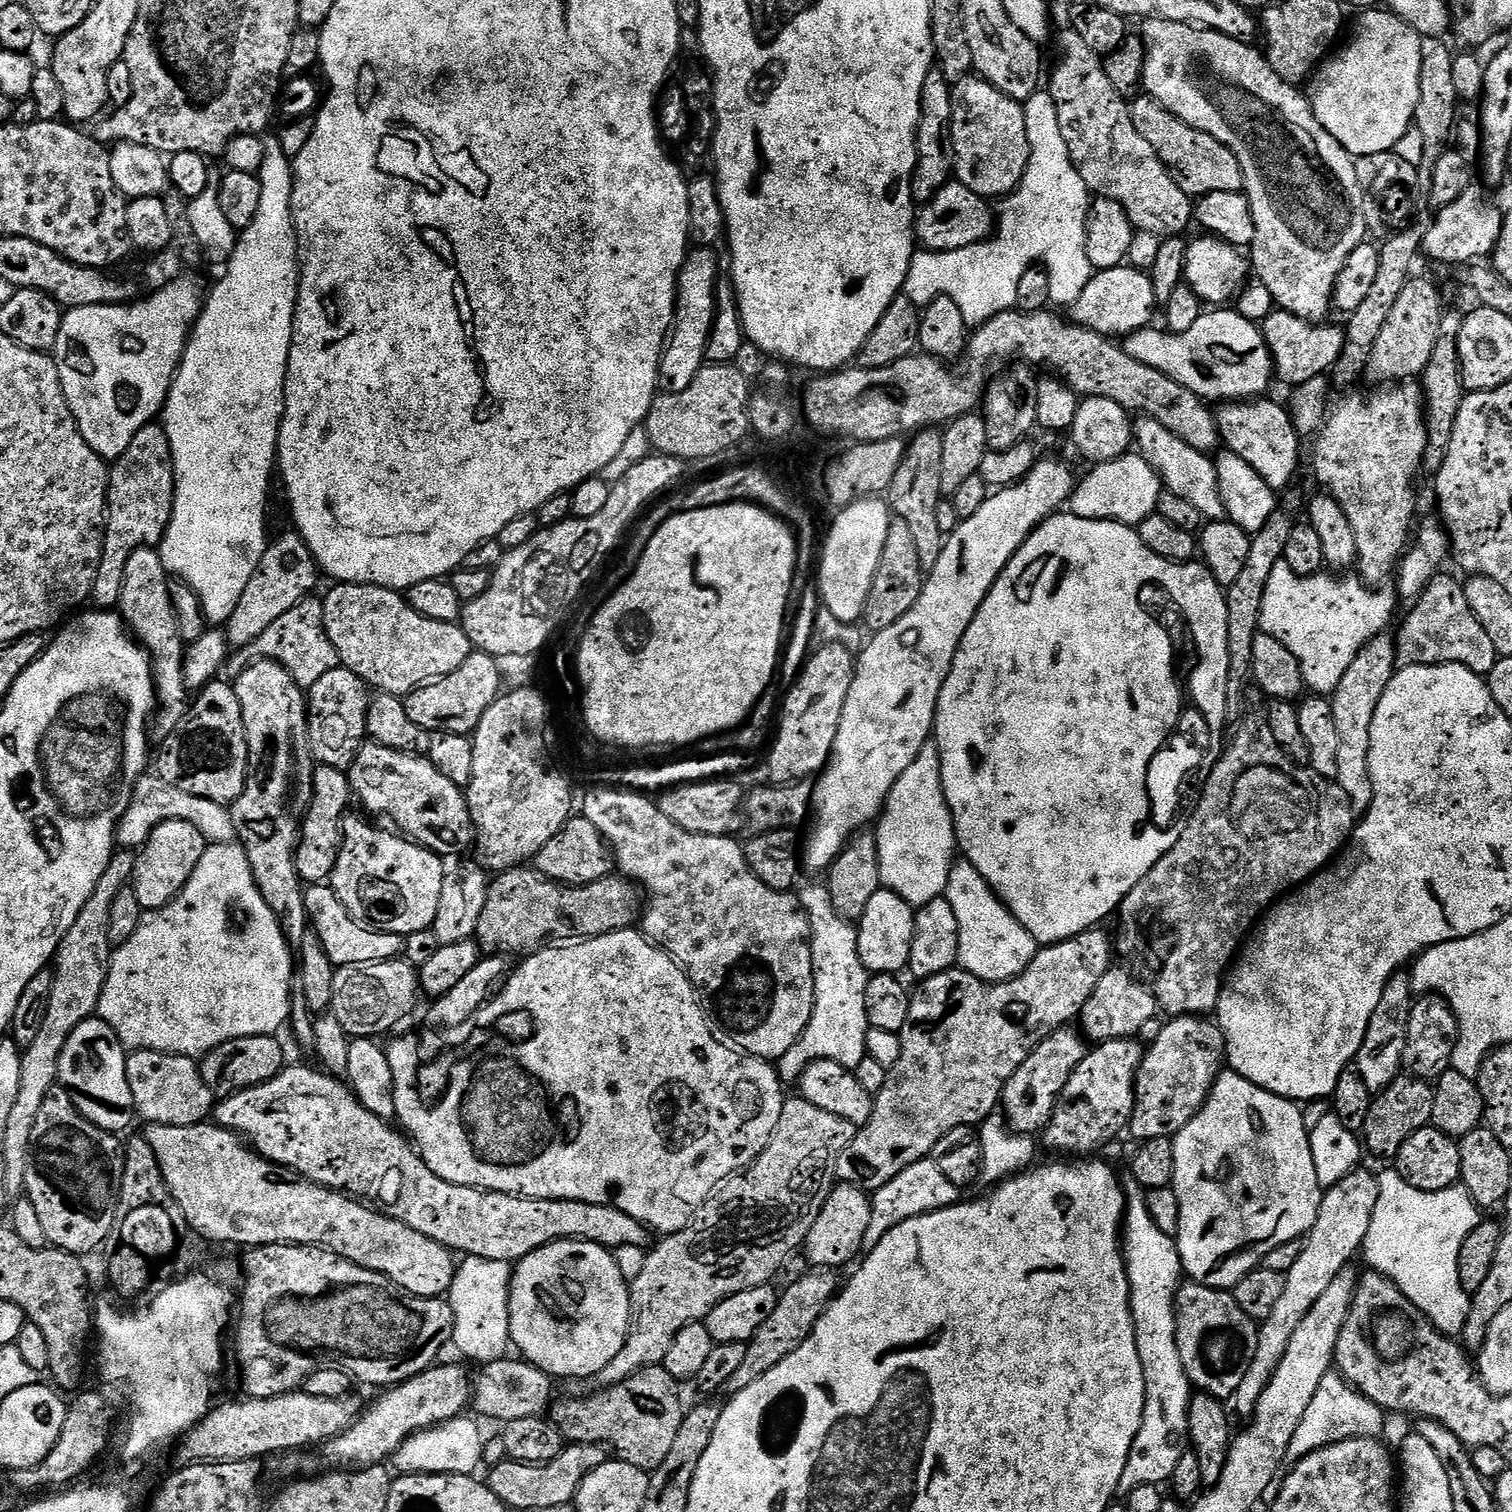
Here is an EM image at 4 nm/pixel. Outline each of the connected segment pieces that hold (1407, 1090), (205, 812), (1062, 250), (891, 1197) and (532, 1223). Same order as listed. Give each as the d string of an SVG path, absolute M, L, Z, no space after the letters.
M1401 1074L1384 1092L1373 1099L1370 1114L1366 1114L1366 1126L1362 1133L1362 1144L1372 1156L1380 1160L1395 1161L1406 1138L1418 1130L1429 1127L1434 1114L1434 1088L1429 1081Z
M145 774L136 783L130 806L126 814L116 822L116 843L124 850L139 850L154 834L154 830L162 822L190 822L190 826L198 826L202 834L213 844L231 844L236 840L236 831L232 821L232 813L225 805L210 802L210 798L198 798L194 794L186 794L186 790L178 790L178 786L170 786L162 777Z
M1037 90L1028 100L1023 101L1024 117L1026 118L1026 138L1030 138L1030 162L1026 174L1022 178L1022 182L1016 187L1016 191L1003 201L1004 209L998 212L998 227L995 229L994 235L980 244L974 246L966 246L962 250L950 250L949 252L929 252L920 250L913 255L910 262L910 270L906 274L906 282L904 283L903 295L910 298L910 302L914 302L917 306L923 306L934 302L934 298L945 296L946 298L954 298L954 303L958 305L958 310L962 310L962 318L969 326L979 326L984 324L990 318L994 318L1003 312L1011 313L1016 308L1016 299L1018 298L1018 284L1022 280L1022 276L1030 271L1031 268L1042 265L1047 272L1049 278L1049 298L1053 305L1065 304L1071 306L1078 302L1078 298L1082 295L1082 290L1086 289L1087 284L1093 278L1094 269L1090 258L1086 258L1086 218L1088 217L1088 205L1090 203L1090 193L1086 182L1082 182L1082 178L1078 174L1078 170L1074 166L1074 162L1070 158L1070 150L1066 150L1066 138L1062 138L1062 130L1058 127L1058 110L1054 110L1054 98L1047 90Z
M929 1158L919 1160L913 1166L908 1166L896 1178L891 1179L886 1186L880 1187L871 1197L869 1229L866 1230L865 1237L862 1238L863 1255L872 1253L874 1247L881 1242L882 1237L885 1237L894 1226L898 1226L912 1217L937 1212L959 1203L960 1190L952 1182L947 1181L942 1170L939 1170L937 1164Z
M288 1066L262 1086L223 1097L214 1109L215 1123L228 1132L235 1132L247 1141L256 1155L263 1156L271 1164L311 1184L321 1184L334 1192L363 1198L384 1215L410 1226L410 1230L418 1230L418 1234L426 1234L426 1238L434 1238L434 1242L451 1248L456 1254L512 1264L556 1240L585 1240L601 1244L609 1250L622 1246L647 1249L653 1243L654 1236L648 1227L614 1207L577 1200L547 1200L485 1192L482 1188L458 1186L438 1178L438 1174L434 1174L434 1170L430 1170L426 1162L420 1159L419 1151L403 1131L397 1130L389 1121L370 1114L370 1110L360 1104L356 1093L343 1079L327 1071L319 1071Z

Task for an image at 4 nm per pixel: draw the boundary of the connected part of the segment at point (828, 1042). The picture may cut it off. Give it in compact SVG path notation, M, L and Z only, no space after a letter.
M823 883L799 889L800 905L810 922L810 954L814 966L814 1010L806 1030L778 1061L778 1071L785 1085L795 1085L800 1075L815 1060L833 1060L855 1070L866 1054L866 986L868 967L858 954L857 925L834 910L834 898Z

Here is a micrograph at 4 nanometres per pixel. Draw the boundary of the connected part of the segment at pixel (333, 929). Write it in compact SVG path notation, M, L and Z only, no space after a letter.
M331 883L310 884L304 889L306 914L311 931L318 934L326 958L337 968L358 966L359 964L381 964L397 959L404 950L404 937L389 932L375 932L357 922L342 906L338 894Z

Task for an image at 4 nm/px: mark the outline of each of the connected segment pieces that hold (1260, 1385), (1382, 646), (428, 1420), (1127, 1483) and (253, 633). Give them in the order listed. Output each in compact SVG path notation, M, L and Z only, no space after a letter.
M1364 1166L1346 1174L1342 1182L1325 1191L1318 1206L1318 1218L1314 1218L1314 1226L1303 1237L1302 1255L1286 1273L1286 1290L1282 1290L1282 1298L1278 1298L1270 1318L1259 1321L1258 1346L1254 1350L1252 1365L1246 1370L1242 1386L1238 1386L1230 1401L1238 1415L1251 1418L1255 1414L1258 1398L1262 1398L1262 1390L1266 1390L1274 1370L1278 1370L1278 1362L1282 1362L1282 1354L1286 1354L1286 1346L1290 1346L1290 1338L1294 1338L1294 1330L1298 1330L1302 1318L1310 1314L1310 1306L1318 1302L1318 1297L1330 1287L1330 1282L1334 1282L1334 1278L1338 1278L1342 1269L1349 1267L1352 1259L1363 1249L1364 1239L1370 1230L1370 1218L1374 1218L1374 1206L1381 1202L1380 1184Z
M1391 635L1375 636L1367 646L1350 662L1346 674L1342 674L1342 682L1331 694L1332 709L1334 710L1334 726L1338 730L1338 762L1334 766L1334 783L1346 794L1353 813L1367 812L1374 798L1374 786L1370 782L1370 726L1374 722L1374 710L1378 710L1378 702L1390 682L1390 678L1398 671L1396 663L1396 642Z
M443 1364L430 1367L413 1376L411 1380L405 1380L402 1384L389 1387L385 1391L388 1393L378 1397L369 1408L367 1405L361 1411L358 1419L345 1432L338 1434L332 1440L324 1441L322 1451L324 1451L324 1460L328 1463L327 1467L332 1470L359 1470L373 1468L376 1464L384 1464L406 1442L408 1436L459 1417L465 1411L463 1408L469 1407L473 1381L470 1379L470 1372L468 1376L466 1369L459 1368L456 1364Z
M1128 1178L1122 1187L1127 1200L1122 1251L1128 1270L1138 1358L1142 1358L1142 1374L1146 1378L1142 1426L1134 1438L1134 1446L1130 1446L1126 1470L1122 1470L1116 1491L1117 1497L1126 1498L1138 1490L1138 1486L1164 1486L1171 1481L1188 1444L1188 1401L1192 1399L1194 1389L1186 1378L1176 1341L1176 1292L1182 1283L1182 1269L1175 1239L1154 1226L1154 1218L1150 1218L1150 1212L1146 1210L1146 1189L1142 1185Z
M289 530L285 536L280 536L277 540L275 537L262 554L262 562L258 562L258 570L254 570L246 590L242 590L242 598L238 598L238 606L234 606L234 614L230 614L226 625L229 645L241 650L253 643L282 614L311 597L316 592L319 580L322 580L322 573L316 567L316 559L310 546L306 546L299 532Z

